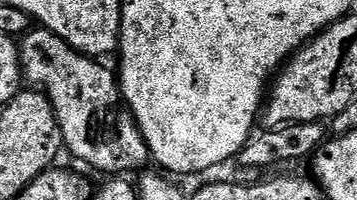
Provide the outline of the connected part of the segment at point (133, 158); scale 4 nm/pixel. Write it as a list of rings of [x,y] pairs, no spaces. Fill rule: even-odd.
[[[43,27],[32,29],[24,35],[19,44],[23,78],[33,87],[42,90],[49,98],[56,113],[57,123],[60,125],[63,148],[80,162],[92,167],[96,171],[106,173],[108,177],[120,177],[131,174],[130,171],[141,172],[150,163],[150,151],[144,141],[139,127],[135,125],[133,116],[126,115],[123,121],[116,121],[112,125],[112,132],[108,125],[116,105],[121,104],[121,87],[117,74],[113,68],[108,69],[99,60],[70,47],[62,38]]]

